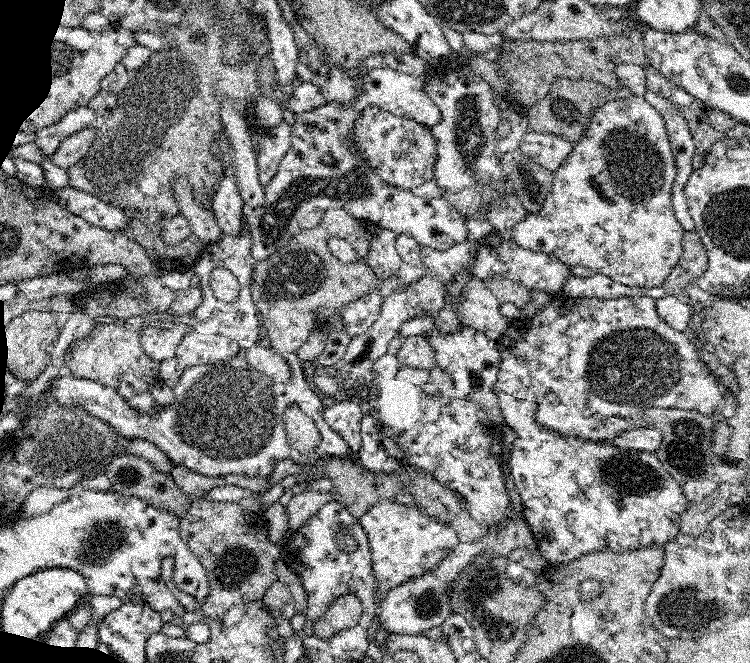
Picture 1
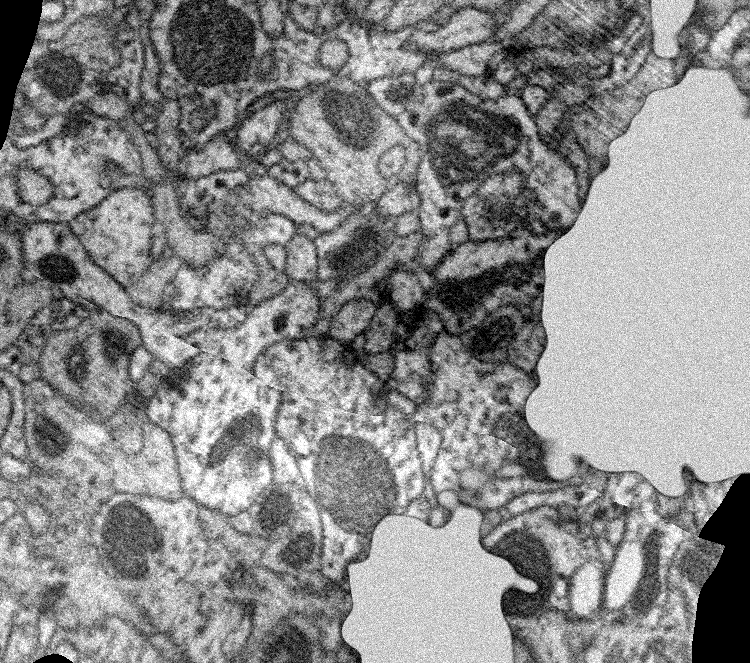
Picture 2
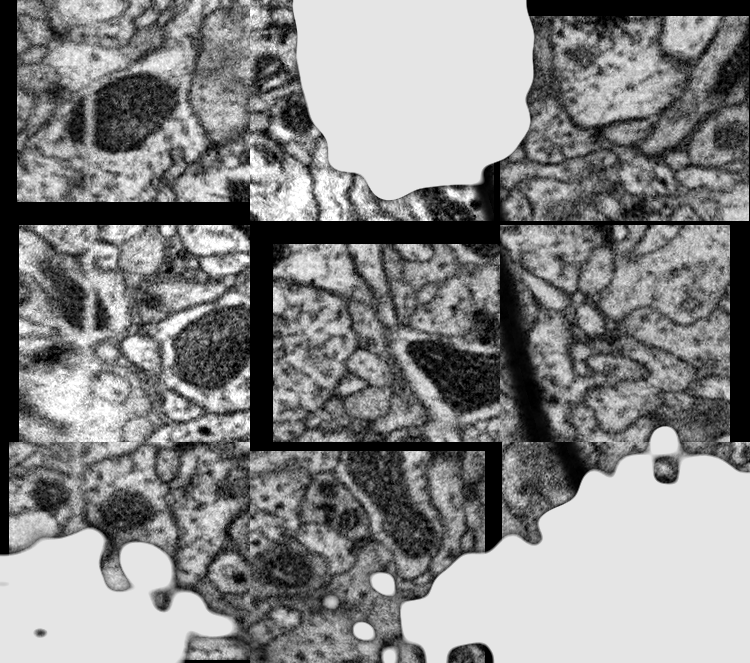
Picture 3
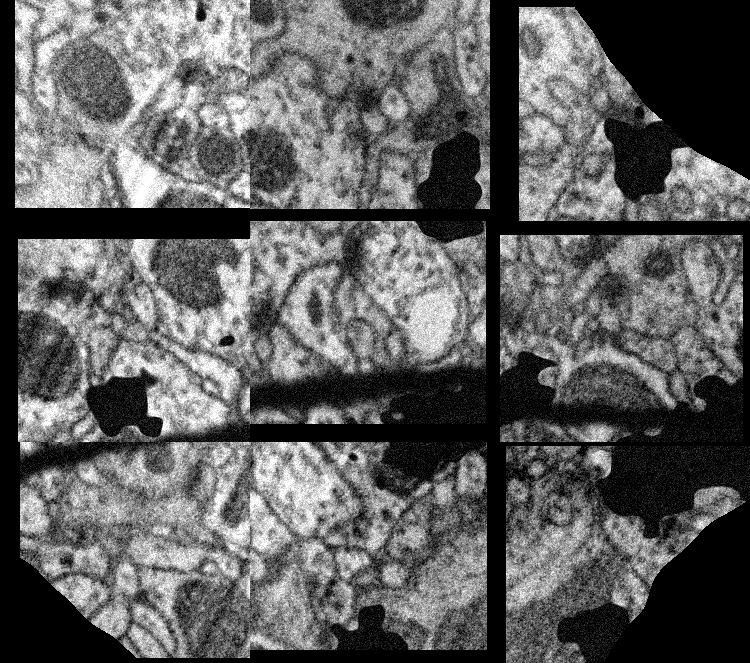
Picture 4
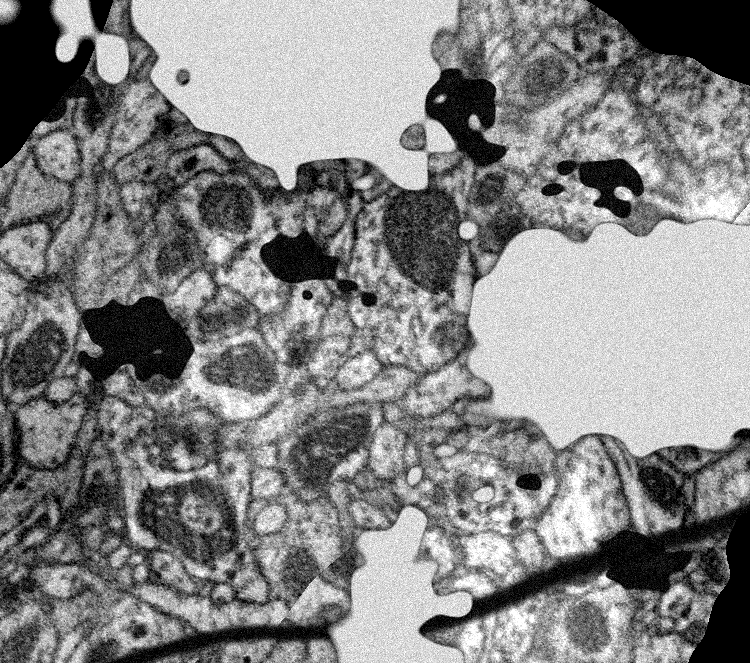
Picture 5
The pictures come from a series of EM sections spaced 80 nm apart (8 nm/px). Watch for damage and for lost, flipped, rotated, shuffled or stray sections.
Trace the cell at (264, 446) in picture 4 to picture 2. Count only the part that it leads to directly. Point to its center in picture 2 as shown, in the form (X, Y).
(497, 206)

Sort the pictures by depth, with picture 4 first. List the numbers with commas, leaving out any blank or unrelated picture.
4, 1, 2, 5, 3

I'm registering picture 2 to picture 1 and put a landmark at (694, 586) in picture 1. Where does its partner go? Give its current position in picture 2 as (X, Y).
(152, 542)

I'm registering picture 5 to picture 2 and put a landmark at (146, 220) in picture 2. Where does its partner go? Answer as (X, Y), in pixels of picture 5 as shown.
(558, 505)

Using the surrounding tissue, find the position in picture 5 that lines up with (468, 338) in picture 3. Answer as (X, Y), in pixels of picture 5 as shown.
(355, 464)

